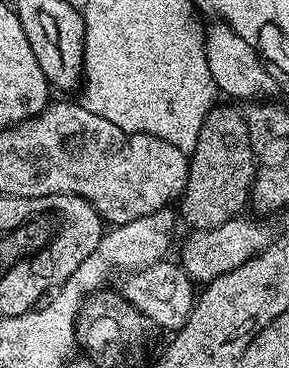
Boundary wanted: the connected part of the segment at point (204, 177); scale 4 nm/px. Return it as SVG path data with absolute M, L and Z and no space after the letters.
M216 105L205 117L197 145L189 155L187 184L177 203L177 211L191 229L217 229L225 221L236 218L251 198L251 184L255 182L257 160L251 147L249 129L242 110L235 105Z

